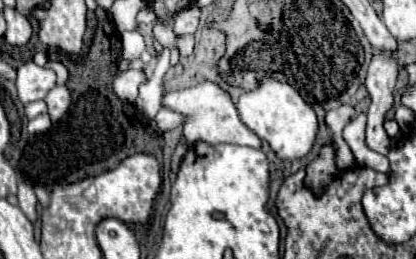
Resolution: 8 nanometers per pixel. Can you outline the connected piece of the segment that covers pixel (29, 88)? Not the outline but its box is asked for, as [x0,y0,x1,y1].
[16,60,56,104]

